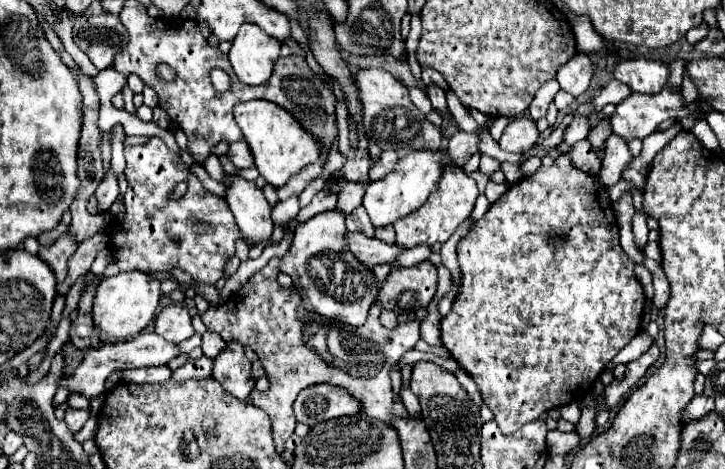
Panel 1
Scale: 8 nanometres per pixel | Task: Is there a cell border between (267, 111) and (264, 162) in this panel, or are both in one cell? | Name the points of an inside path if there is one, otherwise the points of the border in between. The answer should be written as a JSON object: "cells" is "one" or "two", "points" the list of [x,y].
{"cells":"one","points":[[265,137]]}

